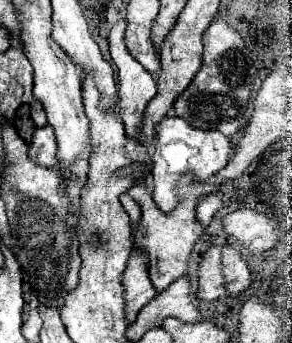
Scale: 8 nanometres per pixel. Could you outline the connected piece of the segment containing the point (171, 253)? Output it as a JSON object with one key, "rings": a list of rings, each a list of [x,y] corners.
{"rings":[[[191,175],[181,177],[181,181],[179,181],[179,205],[175,211],[171,211],[167,215],[161,213],[161,209],[155,205],[149,187],[137,185],[137,187],[131,187],[127,191],[127,195],[131,195],[141,207],[139,223],[131,225],[133,249],[139,249],[139,251],[149,255],[149,279],[151,279],[157,293],[161,293],[163,289],[167,289],[167,285],[171,285],[175,279],[179,279],[187,273],[187,265],[189,265],[195,241],[203,233],[201,223],[195,219],[195,205],[199,201],[199,197],[213,193],[213,191],[217,191],[217,187],[211,183],[195,183]]]}

